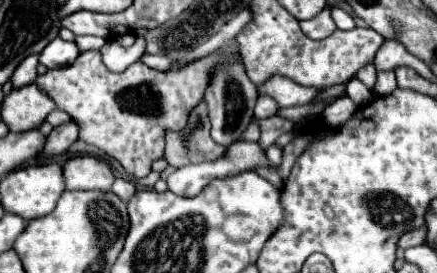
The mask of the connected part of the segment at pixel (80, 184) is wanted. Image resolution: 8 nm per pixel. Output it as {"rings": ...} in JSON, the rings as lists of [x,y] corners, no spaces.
{"rings":[[[93,155],[73,157],[63,165],[67,189],[83,191],[109,191],[113,185],[111,167]]]}

